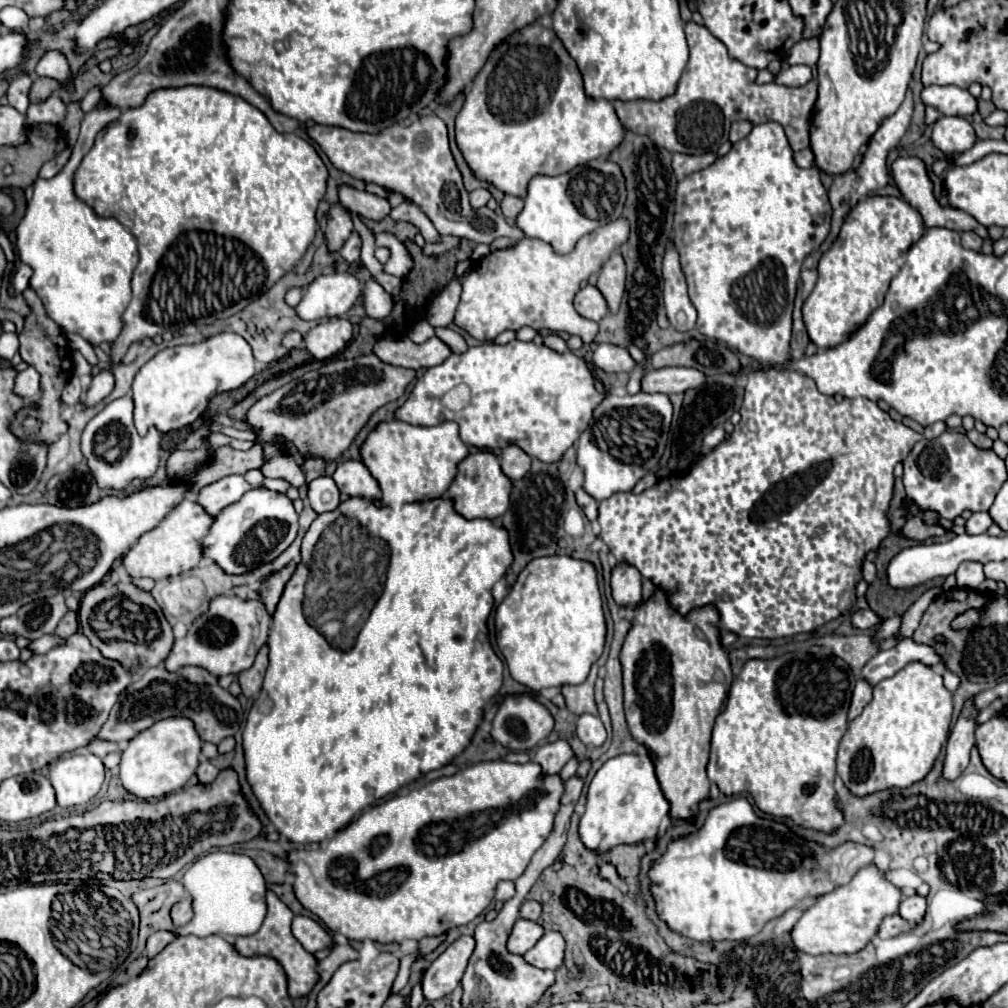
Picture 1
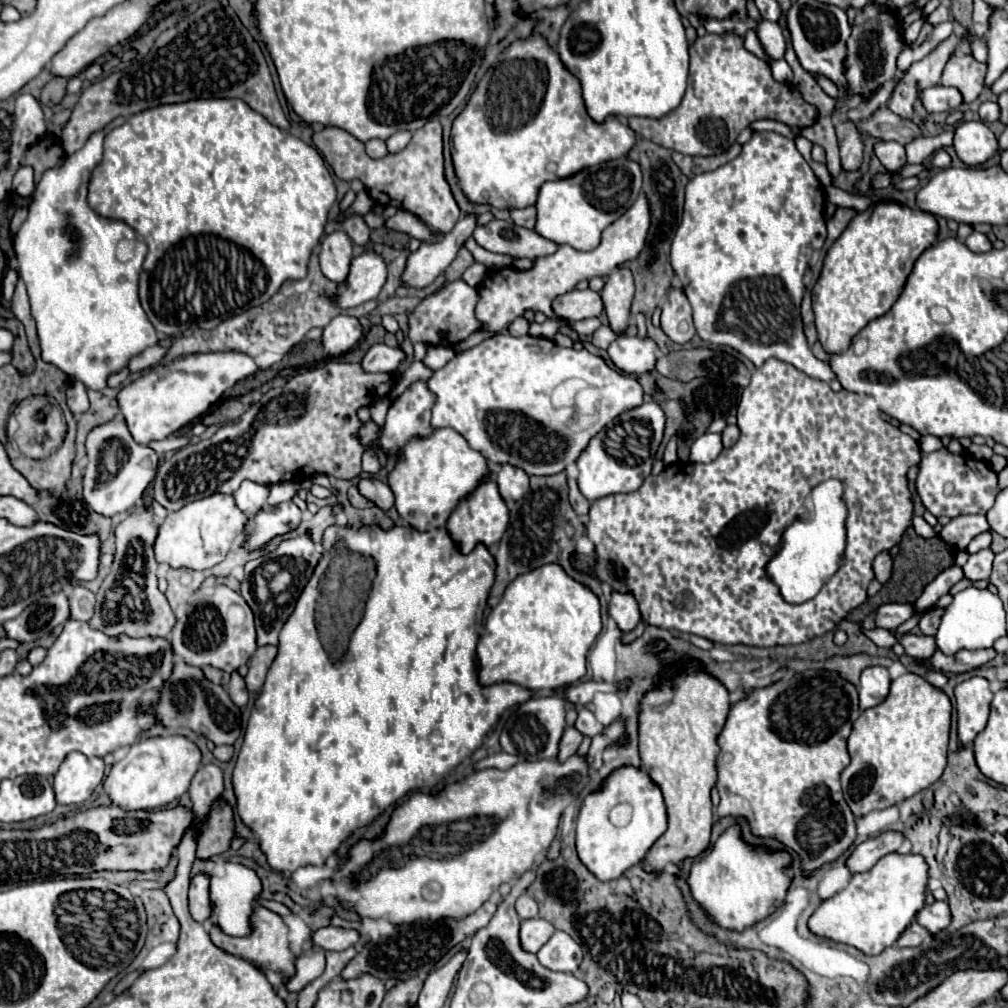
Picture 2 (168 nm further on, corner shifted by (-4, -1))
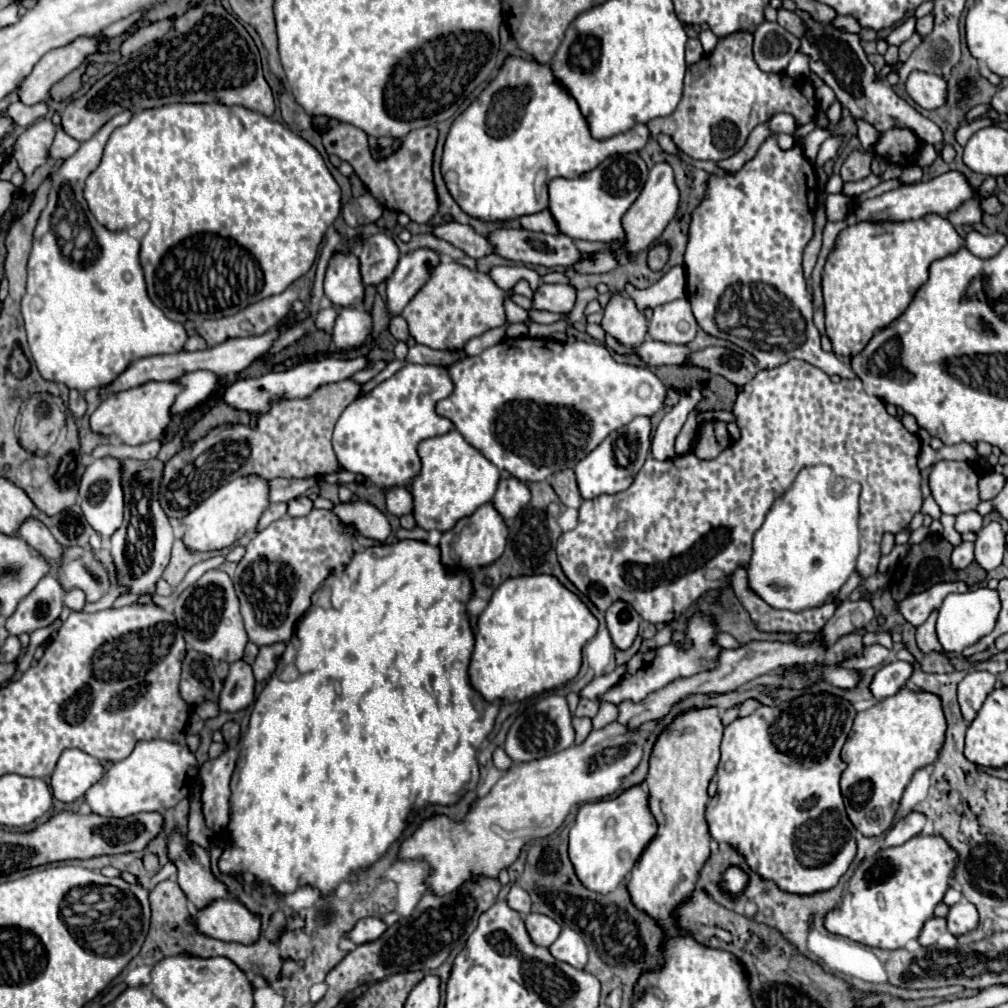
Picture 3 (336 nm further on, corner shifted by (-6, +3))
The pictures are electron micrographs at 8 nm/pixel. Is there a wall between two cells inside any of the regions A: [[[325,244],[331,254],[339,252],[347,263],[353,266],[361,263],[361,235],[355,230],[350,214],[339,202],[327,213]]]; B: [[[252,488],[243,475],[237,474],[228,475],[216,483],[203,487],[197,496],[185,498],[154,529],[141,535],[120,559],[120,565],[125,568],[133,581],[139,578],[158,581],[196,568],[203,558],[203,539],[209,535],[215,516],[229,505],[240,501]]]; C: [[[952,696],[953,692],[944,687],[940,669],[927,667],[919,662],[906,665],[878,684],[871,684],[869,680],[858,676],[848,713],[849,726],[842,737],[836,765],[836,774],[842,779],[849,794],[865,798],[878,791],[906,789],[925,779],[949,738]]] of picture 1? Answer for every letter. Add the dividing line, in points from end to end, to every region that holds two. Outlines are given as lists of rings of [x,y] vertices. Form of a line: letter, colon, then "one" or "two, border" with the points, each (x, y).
A: two, border (354, 230), (349, 234), (349, 237), (338, 251)
B: two, border (194, 497), (204, 508), (214, 516)
C: two, border (873, 684), (871, 698), (849, 722)

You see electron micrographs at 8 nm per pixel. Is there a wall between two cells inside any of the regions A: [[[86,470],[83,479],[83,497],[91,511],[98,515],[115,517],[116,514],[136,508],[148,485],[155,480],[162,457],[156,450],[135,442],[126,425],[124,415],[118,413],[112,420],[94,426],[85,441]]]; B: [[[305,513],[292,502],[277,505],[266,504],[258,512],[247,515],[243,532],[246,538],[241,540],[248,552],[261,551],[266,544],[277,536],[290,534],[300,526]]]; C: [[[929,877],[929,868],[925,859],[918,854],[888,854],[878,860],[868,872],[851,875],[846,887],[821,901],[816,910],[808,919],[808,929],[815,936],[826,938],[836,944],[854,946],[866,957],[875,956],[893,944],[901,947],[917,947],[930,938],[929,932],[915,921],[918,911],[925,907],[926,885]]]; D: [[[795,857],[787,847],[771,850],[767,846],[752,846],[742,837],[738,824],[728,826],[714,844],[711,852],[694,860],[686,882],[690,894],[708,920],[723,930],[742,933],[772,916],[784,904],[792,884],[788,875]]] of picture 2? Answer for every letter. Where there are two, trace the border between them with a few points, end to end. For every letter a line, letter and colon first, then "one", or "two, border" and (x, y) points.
A: one
B: one
C: two, border (914, 921), (898, 936), (895, 942)
D: one

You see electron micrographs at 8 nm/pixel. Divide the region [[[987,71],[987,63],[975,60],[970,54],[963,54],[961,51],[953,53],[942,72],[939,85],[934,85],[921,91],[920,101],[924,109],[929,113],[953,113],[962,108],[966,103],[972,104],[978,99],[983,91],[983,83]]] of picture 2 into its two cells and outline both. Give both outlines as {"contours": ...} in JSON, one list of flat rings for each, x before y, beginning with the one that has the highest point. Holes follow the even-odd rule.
{"contours":[[[959,51,953,53,946,62,939,85,958,88,964,105,972,104,983,91,986,71,987,63,979,62,972,55]],[[934,85,920,93,921,105,929,113,953,113,964,106,958,88]]]}

